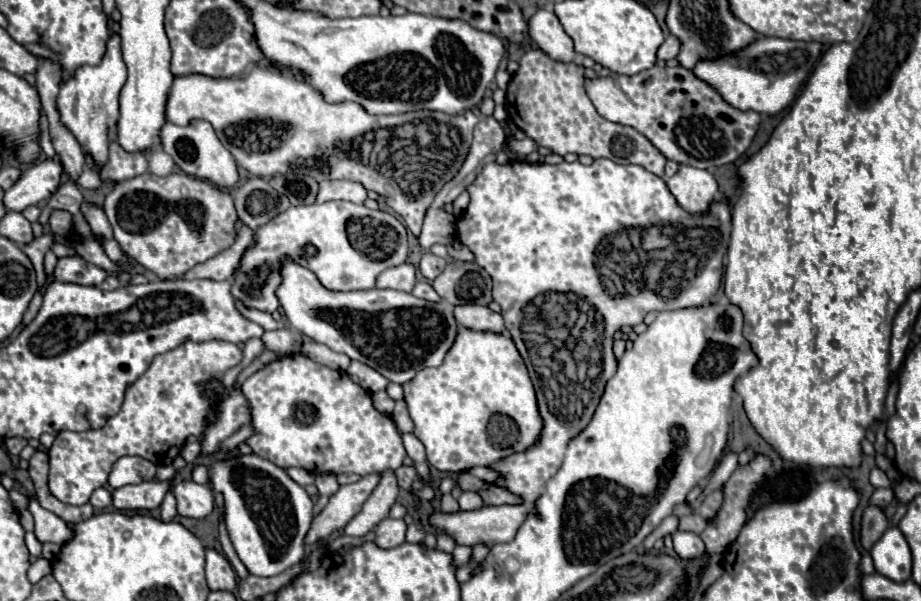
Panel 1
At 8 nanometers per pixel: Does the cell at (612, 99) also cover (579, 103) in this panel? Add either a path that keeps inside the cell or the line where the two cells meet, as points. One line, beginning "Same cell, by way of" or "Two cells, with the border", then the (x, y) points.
Two cells, with the border (597, 75), (593, 78), (584, 78), (584, 88), (588, 93), (588, 98), (590, 98), (602, 118), (606, 118), (610, 122), (625, 124)

